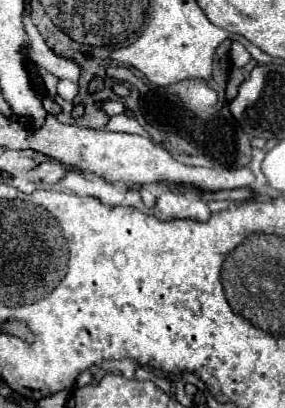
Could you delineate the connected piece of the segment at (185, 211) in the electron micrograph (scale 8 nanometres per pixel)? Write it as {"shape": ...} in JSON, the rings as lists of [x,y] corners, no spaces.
{"shape":[[[162,183],[150,185],[148,189],[156,197],[154,215],[158,219],[162,219],[162,221],[180,219],[180,217],[206,221],[210,217],[208,205],[195,193],[174,193]]]}

